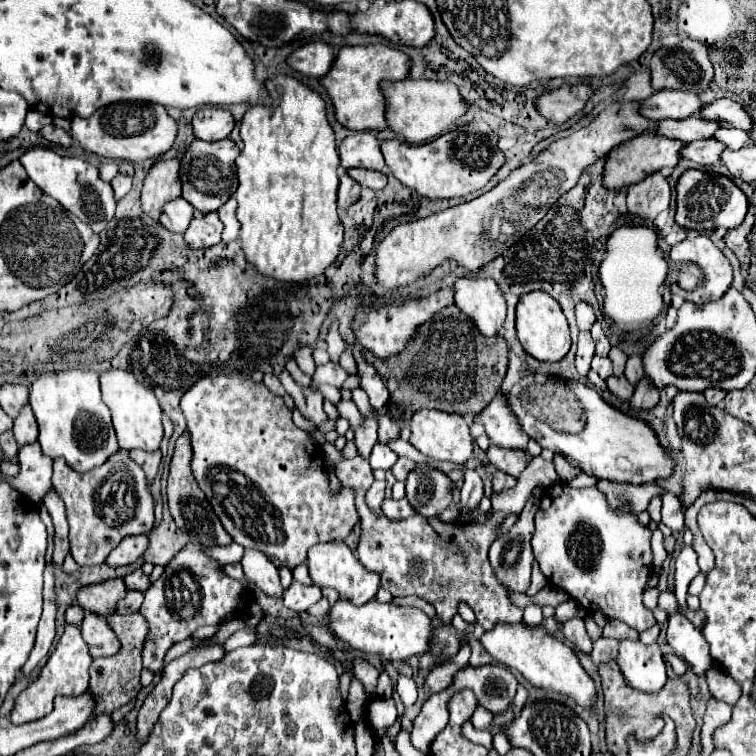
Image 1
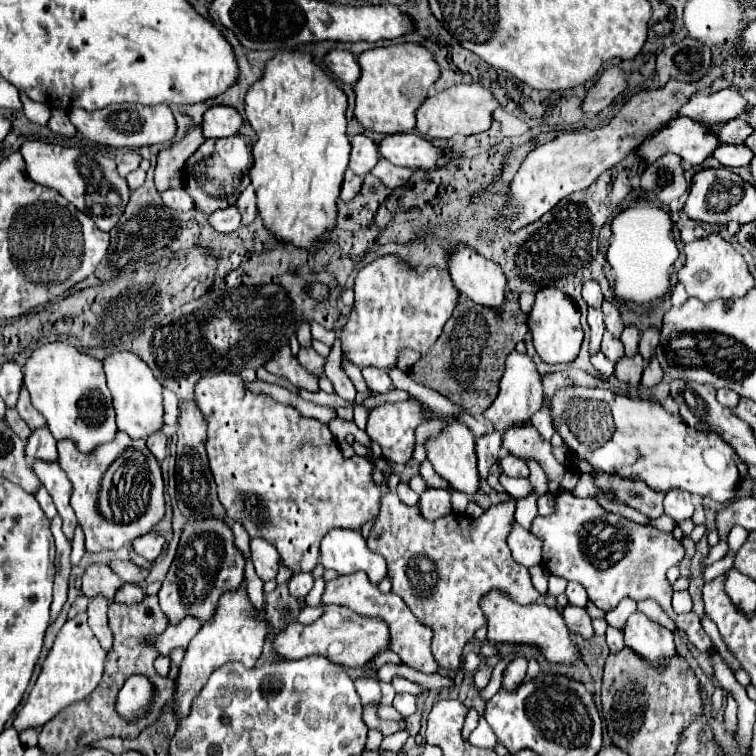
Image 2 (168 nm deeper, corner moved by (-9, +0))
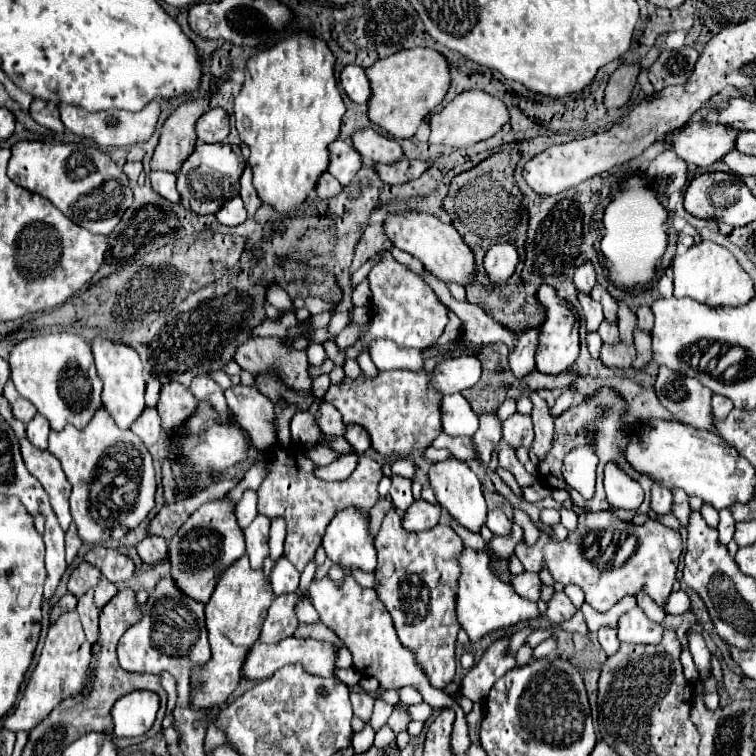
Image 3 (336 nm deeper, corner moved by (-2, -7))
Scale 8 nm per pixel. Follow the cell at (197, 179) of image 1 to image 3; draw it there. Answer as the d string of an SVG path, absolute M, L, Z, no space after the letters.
M198 144L178 172L178 192L190 210L204 216L216 214L224 202L240 194L240 176L246 162L232 144Z

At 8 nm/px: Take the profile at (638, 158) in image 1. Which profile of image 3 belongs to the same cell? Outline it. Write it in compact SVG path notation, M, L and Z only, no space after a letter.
M690 120L684 128L672 130L664 140L688 164L706 168L734 150L738 130L706 120Z

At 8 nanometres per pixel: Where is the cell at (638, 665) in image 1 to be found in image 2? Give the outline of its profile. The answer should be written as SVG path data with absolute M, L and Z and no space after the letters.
M635 611L627 619L623 633L625 633L625 645L649 661L659 661L663 657L673 655L675 651L673 633L657 625L655 621L647 619L639 611Z

